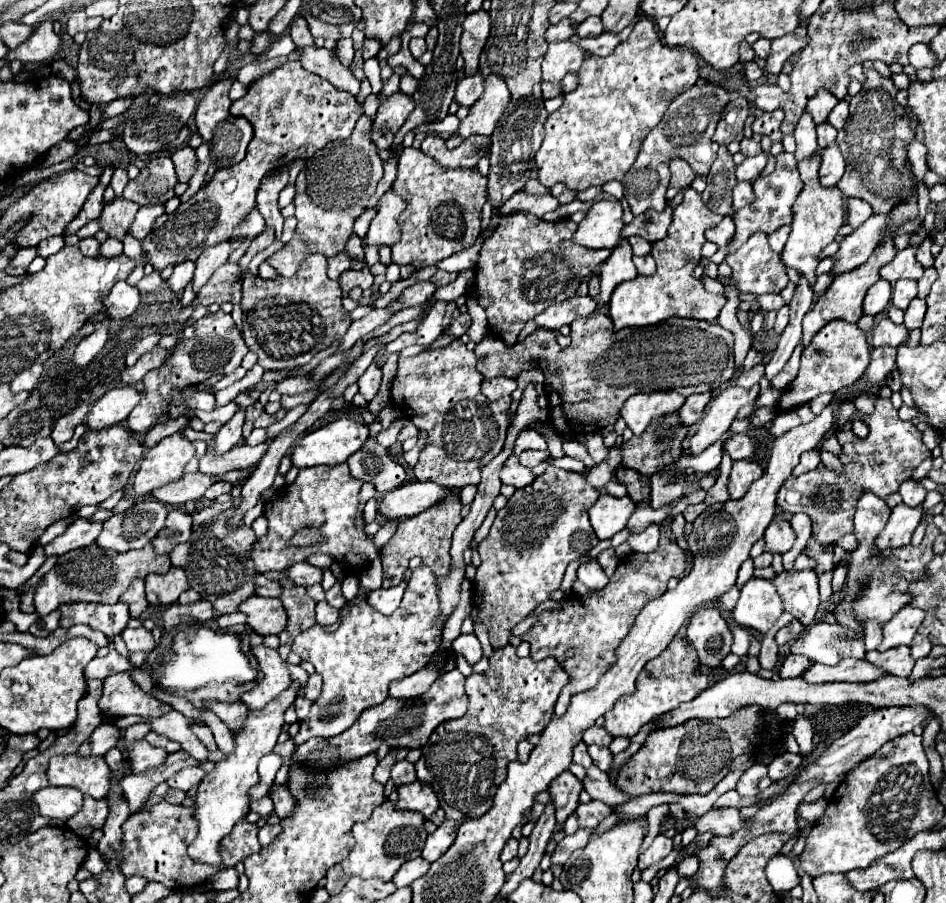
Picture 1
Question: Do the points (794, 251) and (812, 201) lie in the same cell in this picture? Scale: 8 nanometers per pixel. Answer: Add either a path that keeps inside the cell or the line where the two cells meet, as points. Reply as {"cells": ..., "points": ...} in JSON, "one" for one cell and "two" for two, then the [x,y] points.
{"cells":"one","points":[[811,226]]}

